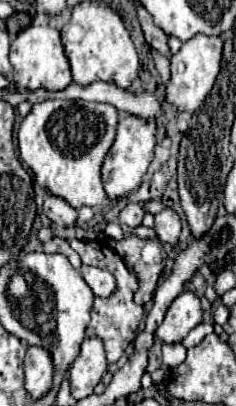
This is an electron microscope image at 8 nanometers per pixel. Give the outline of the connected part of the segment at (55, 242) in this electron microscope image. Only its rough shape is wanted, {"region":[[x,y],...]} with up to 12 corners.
{"region":[[52,238],[44,244],[48,254],[64,254],[76,270],[82,266],[80,256],[68,240]]}

